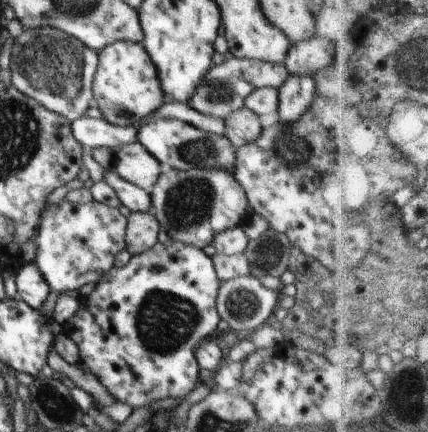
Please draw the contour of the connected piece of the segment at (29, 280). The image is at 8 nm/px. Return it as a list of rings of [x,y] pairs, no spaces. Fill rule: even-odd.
[[[33,262],[20,268],[16,275],[16,286],[19,298],[36,310],[44,304],[51,292],[48,283]]]

